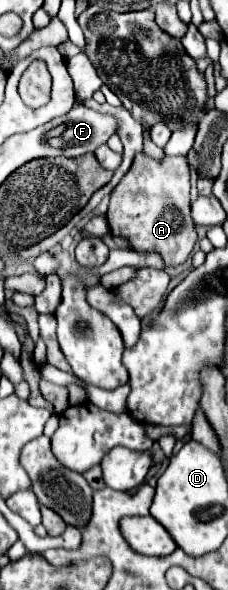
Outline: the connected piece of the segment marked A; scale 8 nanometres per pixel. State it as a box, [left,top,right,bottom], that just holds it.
[107,152,197,266]

